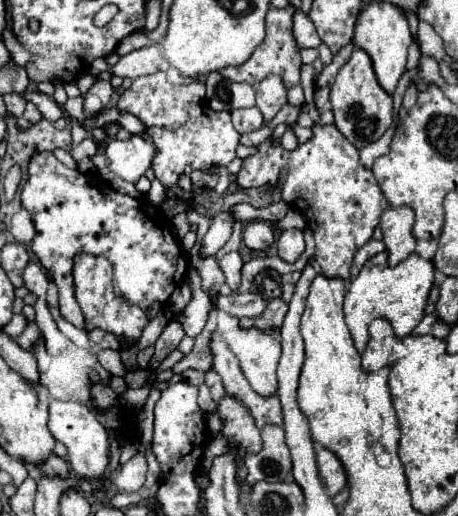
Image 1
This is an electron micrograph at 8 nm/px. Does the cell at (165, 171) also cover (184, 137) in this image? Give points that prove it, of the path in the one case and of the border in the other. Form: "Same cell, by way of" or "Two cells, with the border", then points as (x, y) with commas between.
Same cell, by way of (172, 152)

